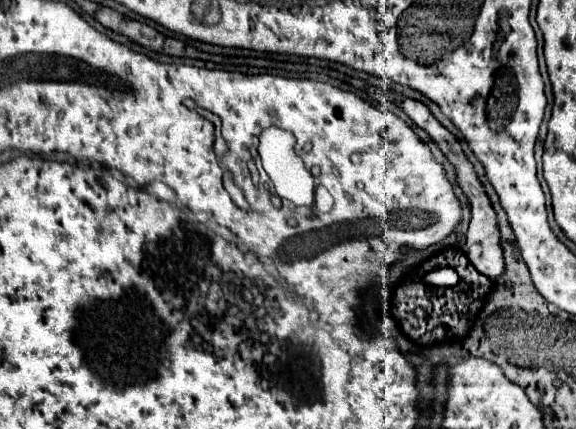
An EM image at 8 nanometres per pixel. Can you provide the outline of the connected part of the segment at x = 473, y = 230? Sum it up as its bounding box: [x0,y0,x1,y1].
[456,179,504,279]

